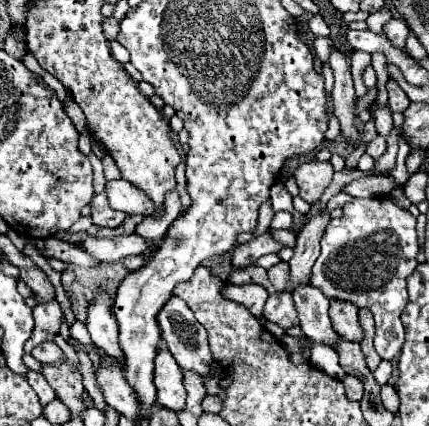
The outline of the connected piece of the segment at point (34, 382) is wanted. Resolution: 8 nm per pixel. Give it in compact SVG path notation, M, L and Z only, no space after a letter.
M28 370L28 372L26 372L26 376L28 376L28 384L30 384L30 386L34 388L34 392L38 394L38 398L40 398L42 406L44 406L44 404L48 404L50 400L54 400L54 398L56 398L56 394L54 394L54 390L50 390L50 386L48 386L46 378L42 378L38 372Z

